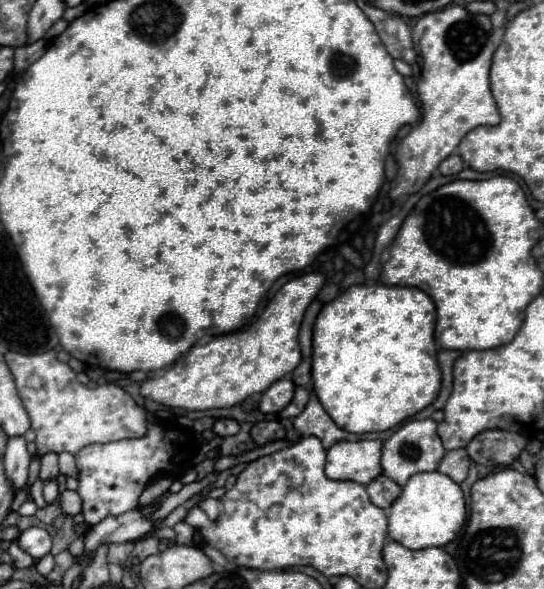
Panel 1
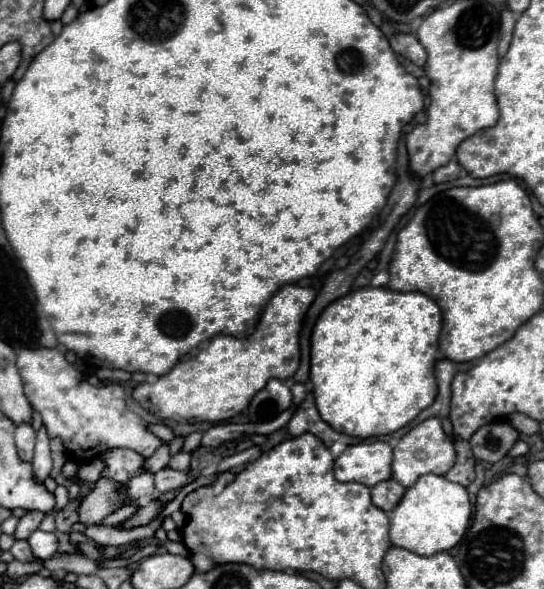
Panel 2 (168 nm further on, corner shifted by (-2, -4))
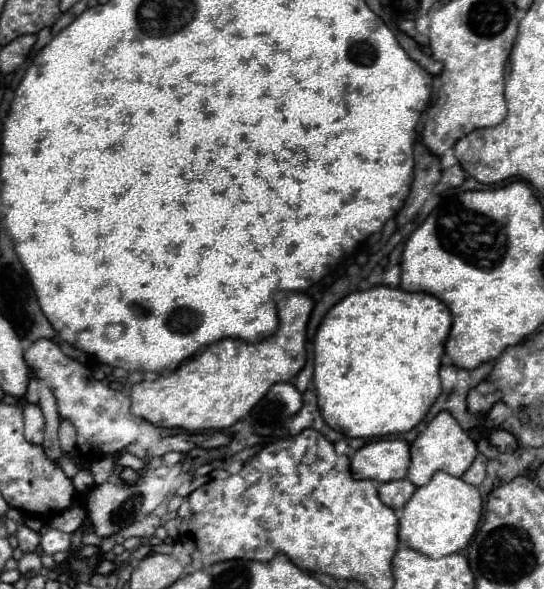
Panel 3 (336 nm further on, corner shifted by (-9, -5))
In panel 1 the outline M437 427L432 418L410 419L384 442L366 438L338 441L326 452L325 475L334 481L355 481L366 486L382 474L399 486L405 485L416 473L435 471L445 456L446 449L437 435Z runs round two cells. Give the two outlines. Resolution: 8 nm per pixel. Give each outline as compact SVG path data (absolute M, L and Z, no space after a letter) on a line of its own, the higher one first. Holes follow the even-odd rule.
M432 418L410 419L400 425L400 428L383 442L380 462L382 475L402 486L416 473L435 471L446 453L441 438L437 435L437 427L438 423Z
M341 440L327 450L325 475L334 481L355 481L366 486L382 474L380 440Z

